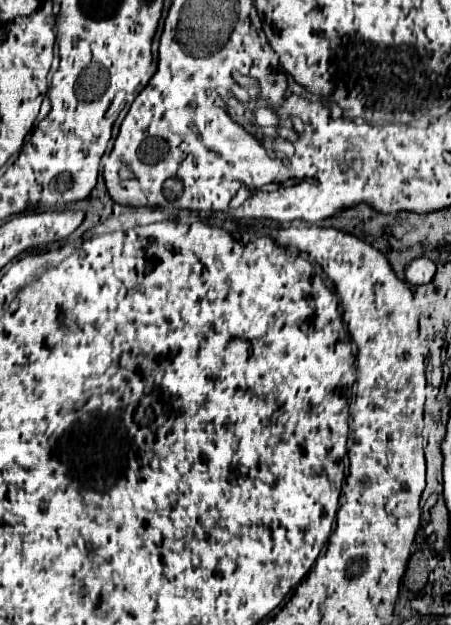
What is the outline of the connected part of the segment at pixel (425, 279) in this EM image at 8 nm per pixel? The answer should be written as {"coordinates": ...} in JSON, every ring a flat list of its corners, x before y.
{"coordinates":[[427,257,413,259,405,269,405,281,411,285,425,285,433,279,433,275,435,275,435,263]]}

